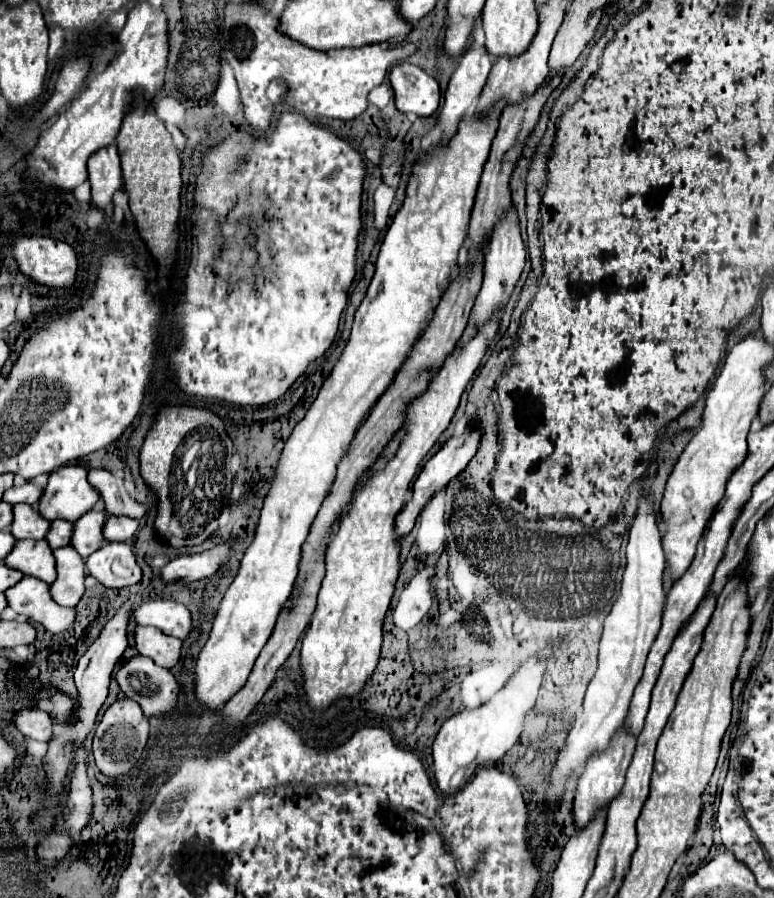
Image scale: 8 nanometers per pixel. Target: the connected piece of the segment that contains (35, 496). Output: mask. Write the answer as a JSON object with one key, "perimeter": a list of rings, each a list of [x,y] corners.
{"perimeter":[[[27,481],[27,483],[23,483],[23,485],[15,485],[15,487],[7,489],[5,495],[3,495],[3,499],[5,499],[7,503],[11,503],[11,505],[15,505],[15,503],[37,505],[39,499],[41,499],[41,495],[43,495],[43,487],[35,485],[33,481]]]}

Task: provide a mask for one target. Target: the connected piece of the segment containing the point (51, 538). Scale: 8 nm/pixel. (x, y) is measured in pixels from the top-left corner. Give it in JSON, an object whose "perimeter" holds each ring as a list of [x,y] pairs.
{"perimeter":[[[55,519],[51,523],[51,529],[47,533],[47,541],[49,541],[51,549],[59,549],[59,547],[69,545],[71,537],[73,537],[73,523],[63,521],[63,519]]]}

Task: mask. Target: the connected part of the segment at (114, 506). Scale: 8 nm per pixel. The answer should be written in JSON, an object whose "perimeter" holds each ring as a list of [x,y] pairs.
{"perimeter":[[[91,469],[89,481],[99,491],[99,495],[105,499],[105,507],[109,515],[125,515],[125,517],[141,519],[147,513],[147,509],[141,503],[129,497],[123,485],[123,479],[115,477],[111,471]]]}

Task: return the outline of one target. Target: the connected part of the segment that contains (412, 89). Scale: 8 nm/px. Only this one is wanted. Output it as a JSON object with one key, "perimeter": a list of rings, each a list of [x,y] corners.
{"perimeter":[[[401,63],[391,69],[391,87],[395,91],[395,107],[401,113],[415,113],[417,117],[431,117],[439,107],[439,83],[423,69]]]}

